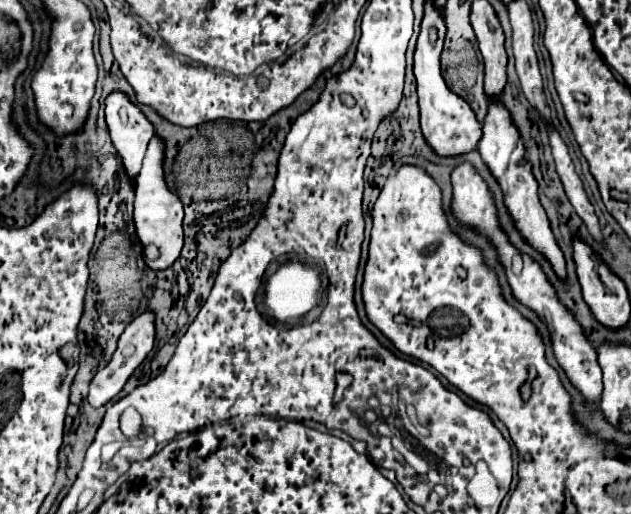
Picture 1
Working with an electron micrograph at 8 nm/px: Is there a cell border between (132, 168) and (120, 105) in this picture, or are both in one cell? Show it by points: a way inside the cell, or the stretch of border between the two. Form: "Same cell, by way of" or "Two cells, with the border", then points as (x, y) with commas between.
Same cell, by way of (124, 135), (113, 111)

